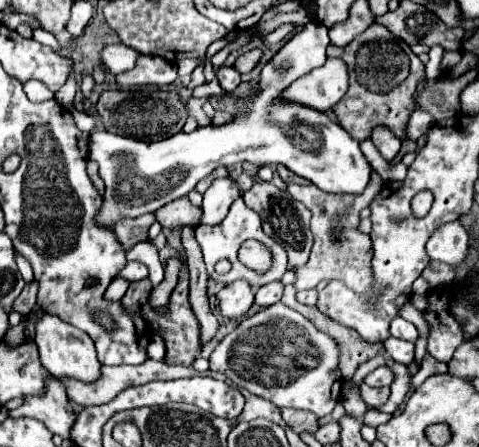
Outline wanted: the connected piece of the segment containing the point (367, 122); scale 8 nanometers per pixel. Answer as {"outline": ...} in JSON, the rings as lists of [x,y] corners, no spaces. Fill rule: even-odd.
{"outline":[[[372,25],[368,31],[358,35],[348,47],[336,49],[330,45],[328,55],[338,55],[346,61],[350,71],[350,87],[346,95],[340,99],[338,105],[334,105],[334,113],[340,119],[340,125],[358,141],[370,137],[372,127],[386,125],[392,129],[392,133],[402,141],[402,147],[398,155],[390,161],[390,165],[396,165],[402,161],[402,157],[410,151],[416,151],[416,143],[406,139],[406,125],[416,109],[414,93],[416,85],[426,77],[424,75],[424,63],[412,53],[410,45],[386,31],[384,25]]]}

